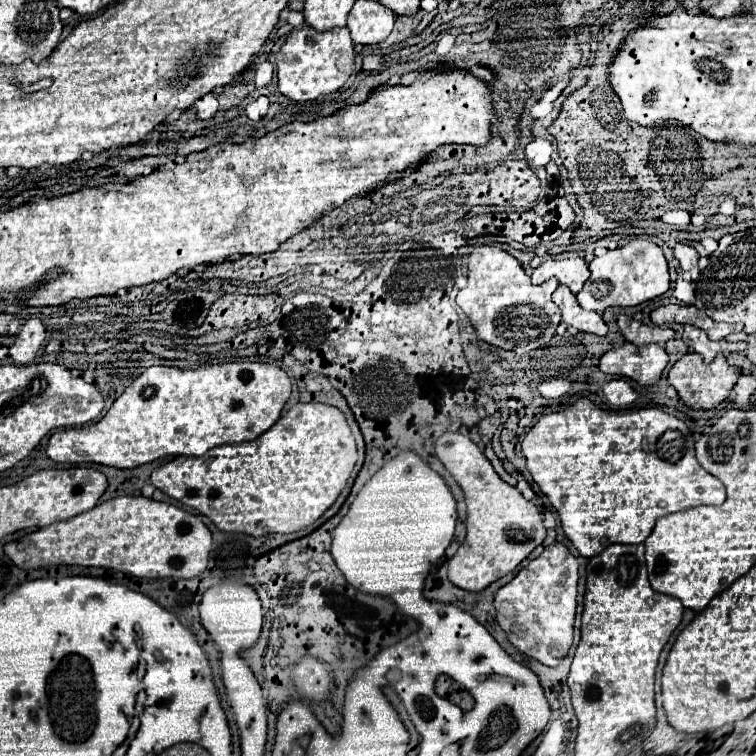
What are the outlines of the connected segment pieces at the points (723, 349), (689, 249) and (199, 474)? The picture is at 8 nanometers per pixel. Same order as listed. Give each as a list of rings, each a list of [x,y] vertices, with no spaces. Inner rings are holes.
[[[685,326],[683,328],[683,342],[689,346],[689,350],[697,352],[703,356],[705,362],[713,362],[713,358],[717,354],[731,354],[731,352],[743,352],[747,348],[745,342],[727,342],[727,340],[721,340],[721,342],[713,342],[709,340],[709,336],[701,330],[701,328],[695,328],[695,326]]]
[[[681,242],[673,250],[675,250],[675,258],[679,260],[679,268],[691,272],[693,274],[693,280],[697,280],[699,278],[699,268],[697,268],[699,254],[697,254],[697,250],[693,246],[681,244]]]
[[[299,402],[259,438],[233,446],[217,446],[203,456],[177,456],[151,474],[151,484],[167,496],[207,516],[219,530],[259,538],[269,534],[299,532],[311,526],[327,508],[331,508],[341,490],[347,486],[355,462],[355,438],[345,416],[329,404]]]

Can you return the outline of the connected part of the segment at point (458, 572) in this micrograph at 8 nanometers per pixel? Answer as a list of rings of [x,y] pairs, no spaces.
[[[443,434],[435,444],[435,454],[461,486],[467,504],[467,536],[449,560],[449,580],[463,590],[479,592],[513,572],[545,540],[543,514],[521,492],[499,478],[491,462],[467,436]]]

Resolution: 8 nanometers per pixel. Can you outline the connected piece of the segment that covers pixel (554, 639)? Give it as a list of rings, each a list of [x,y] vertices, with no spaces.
[[[553,542],[539,558],[521,568],[509,584],[497,590],[493,602],[497,624],[517,650],[545,666],[559,666],[563,662],[573,642],[577,578],[577,558],[561,542]]]

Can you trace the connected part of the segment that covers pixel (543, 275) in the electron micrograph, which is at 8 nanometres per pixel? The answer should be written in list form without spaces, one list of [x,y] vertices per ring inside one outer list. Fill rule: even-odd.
[[[571,258],[571,260],[547,260],[545,264],[533,270],[531,280],[533,284],[543,284],[549,278],[557,278],[561,284],[569,286],[573,294],[577,294],[589,276],[591,272],[587,262],[583,258]]]

